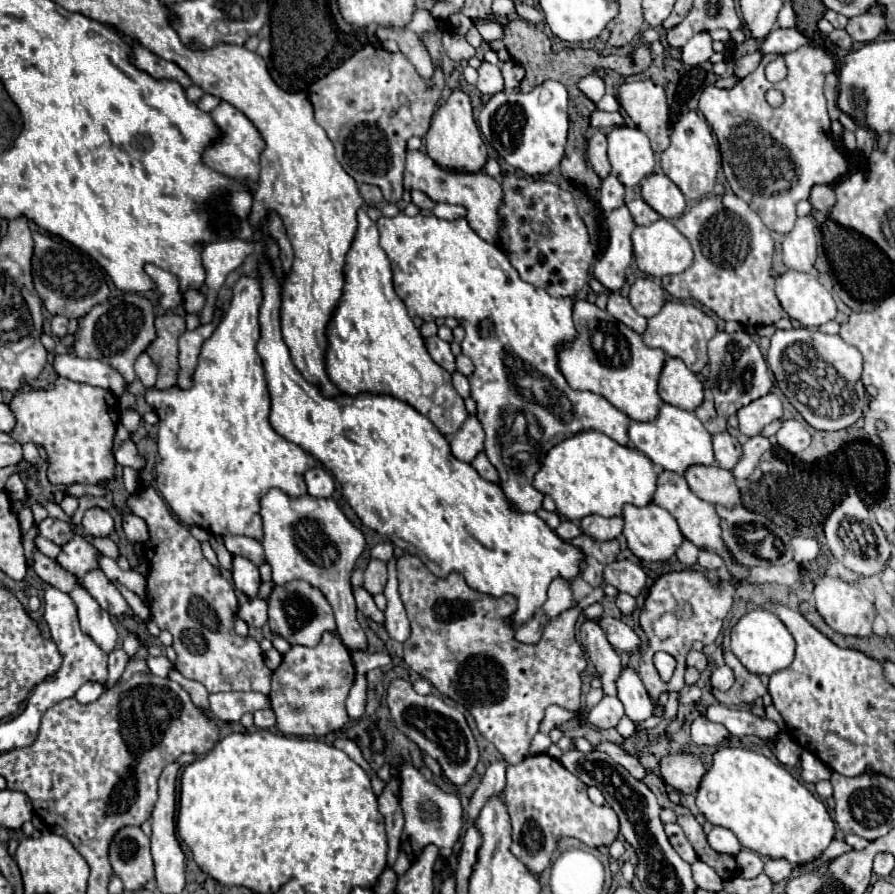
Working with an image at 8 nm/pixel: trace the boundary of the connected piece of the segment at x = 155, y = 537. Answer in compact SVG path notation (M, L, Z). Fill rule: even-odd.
M147 487L141 493L133 495L127 501L129 511L143 517L147 521L151 539L143 543L143 553L151 563L151 579L147 577L147 603L159 629L167 629L173 635L173 649L177 653L175 669L181 671L183 677L195 679L207 687L209 693L217 691L259 691L269 695L271 685L271 669L263 661L261 645L253 637L239 637L233 629L233 611L237 611L239 603L233 593L233 587L221 579L219 567L213 567L205 555L201 553L201 543L189 533L187 525L183 525L167 507L165 499L153 489Z

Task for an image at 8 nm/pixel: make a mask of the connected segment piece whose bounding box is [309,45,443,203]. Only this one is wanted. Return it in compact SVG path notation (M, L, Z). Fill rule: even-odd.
M369 45L313 83L309 101L315 109L315 121L335 145L343 169L357 183L377 185L385 201L397 203L403 195L407 139L419 135L421 127L429 127L441 89L443 73L439 69L435 69L433 87L429 89L403 53L389 53Z

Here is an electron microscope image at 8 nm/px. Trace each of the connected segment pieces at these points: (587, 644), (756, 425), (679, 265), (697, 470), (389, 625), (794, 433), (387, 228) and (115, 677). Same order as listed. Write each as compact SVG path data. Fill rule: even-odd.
M583 621L581 625L581 647L587 651L593 661L601 681L605 695L617 695L617 679L621 675L621 657L609 645L603 629L595 621Z
M769 393L757 401L751 401L747 407L741 407L737 411L737 417L739 417L739 431L747 437L753 437L759 435L761 429L769 425L773 419L783 417L783 407L781 401L773 393Z
M657 219L651 225L635 227L631 233L633 241L633 255L637 261L637 267L651 275L651 277L665 277L671 273L683 273L693 265L693 249L685 235L677 231L677 227L667 219Z
M693 465L687 469L685 479L691 491L711 505L723 505L731 509L741 503L741 493L731 471L725 471L717 465Z
M391 559L387 563L389 569L389 579L385 585L385 597L387 597L387 609L385 609L385 621L383 627L389 633L391 639L395 641L405 641L409 637L409 619L405 615L405 607L399 599L399 591L397 591L397 571L395 571L395 561Z
M795 419L783 421L783 425L781 425L781 429L777 431L775 437L777 437L777 443L779 443L783 449L787 449L789 453L793 453L793 455L801 453L801 451L807 449L809 443L811 443L809 431L807 431L799 421L795 421Z
M397 213L395 217L381 217L377 221L377 227L381 233L381 247L393 265L395 291L405 303L409 315L411 317L417 315L423 321L431 321L437 317L455 317L465 329L465 338L460 345L463 355L471 357L471 361L475 363L475 373L469 379L469 383L471 383L471 397L477 401L477 419L481 421L483 431L487 435L485 453L489 461L495 465L495 469L499 471L501 489L511 501L513 509L523 511L523 513L535 513L537 509L541 509L543 493L533 487L533 477L539 471L541 461L547 455L547 451L555 447L555 441L563 441L581 431L601 431L613 441L617 441L619 445L629 445L627 429L629 429L631 419L623 411L615 409L603 397L583 393L583 391L573 391L567 385L559 369L557 355L561 353L565 343L571 343L577 339L577 329L573 325L573 299L571 297L559 299L559 297L549 295L545 289L537 289L525 283L515 271L515 267L509 263L507 255L499 247L483 241L469 227L467 219L447 221L447 219L437 219L433 215L425 217L421 213L415 217ZM483 319L489 319L493 323L493 333L489 337L481 337L479 325ZM505 355L517 357L521 363L527 363L527 365L505 365ZM563 407L565 409L569 407L567 411L571 413L571 421L563 421L559 417L559 409ZM519 413L527 417L535 417L537 425L541 427L541 437L531 447L531 465L525 465L525 461L519 459L521 453L513 451L509 443L511 439L507 437L511 427L505 427L505 425L513 425Z
M113 649L109 653L109 681L105 687L113 687L121 679L127 661L129 661L129 655L123 649Z

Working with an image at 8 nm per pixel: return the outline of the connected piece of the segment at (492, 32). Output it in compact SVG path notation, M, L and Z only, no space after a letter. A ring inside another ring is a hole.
M485 23L485 25L477 25L477 29L479 29L483 41L487 41L487 43L497 41L497 39L503 39L505 27L507 27L507 25L501 25L501 23Z

